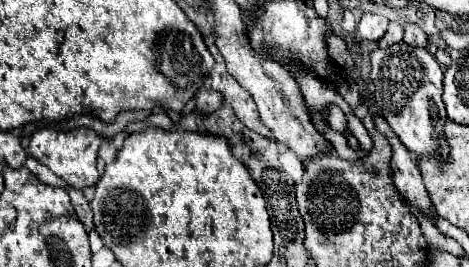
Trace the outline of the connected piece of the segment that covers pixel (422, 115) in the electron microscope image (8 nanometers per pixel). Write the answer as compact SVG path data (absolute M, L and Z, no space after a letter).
M396 44L388 50L374 50L370 54L372 70L370 80L374 84L374 104L398 134L400 142L410 150L414 158L432 156L442 150L444 162L448 158L448 144L444 142L444 122L448 122L442 102L442 78L444 72L436 58L426 48L414 48L408 44Z

